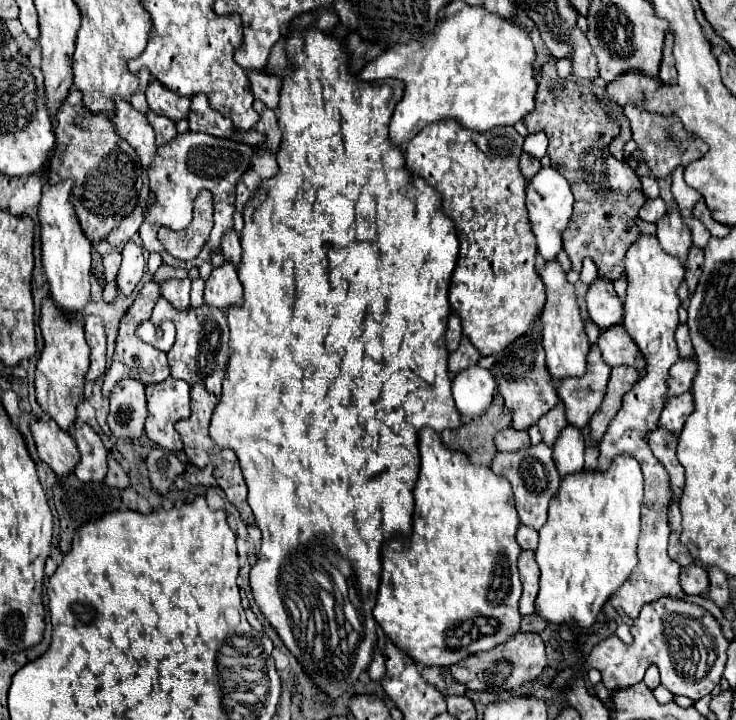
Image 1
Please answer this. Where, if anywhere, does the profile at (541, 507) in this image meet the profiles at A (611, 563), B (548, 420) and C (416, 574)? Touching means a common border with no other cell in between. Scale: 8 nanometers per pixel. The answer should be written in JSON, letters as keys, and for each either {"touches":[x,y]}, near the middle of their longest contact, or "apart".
{"A":{"touches":[549,505]},"B":{"touches":[546,445]},"C":{"touches":[511,490]}}

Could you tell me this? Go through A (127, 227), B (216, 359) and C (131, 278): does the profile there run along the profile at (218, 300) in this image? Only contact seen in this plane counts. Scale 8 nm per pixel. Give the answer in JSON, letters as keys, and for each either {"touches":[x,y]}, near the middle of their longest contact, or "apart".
{"A":"apart","B":{"touches":[215,307]},"C":"apart"}

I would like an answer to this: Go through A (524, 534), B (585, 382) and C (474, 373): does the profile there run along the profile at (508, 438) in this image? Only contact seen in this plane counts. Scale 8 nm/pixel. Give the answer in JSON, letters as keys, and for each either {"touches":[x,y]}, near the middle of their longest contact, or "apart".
{"A":"apart","B":"apart","C":"apart"}

